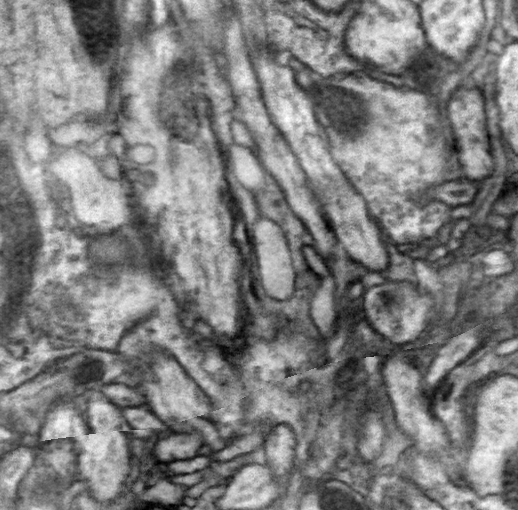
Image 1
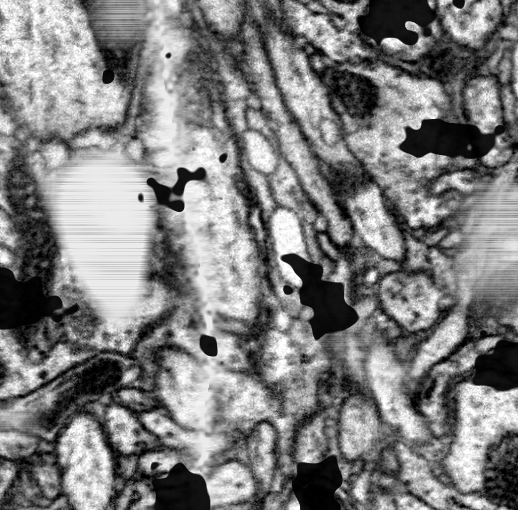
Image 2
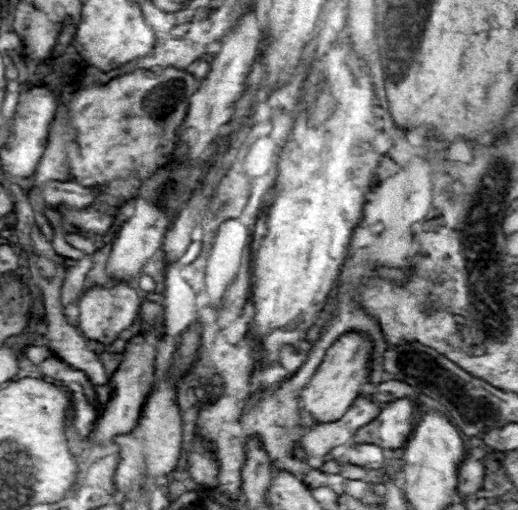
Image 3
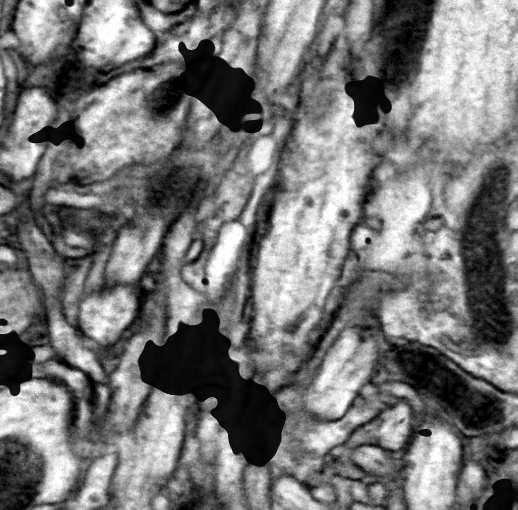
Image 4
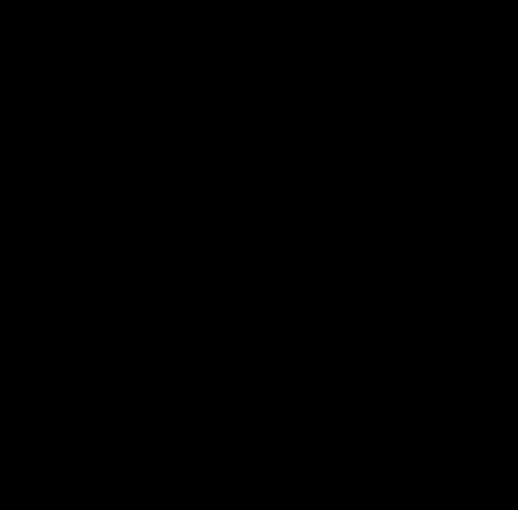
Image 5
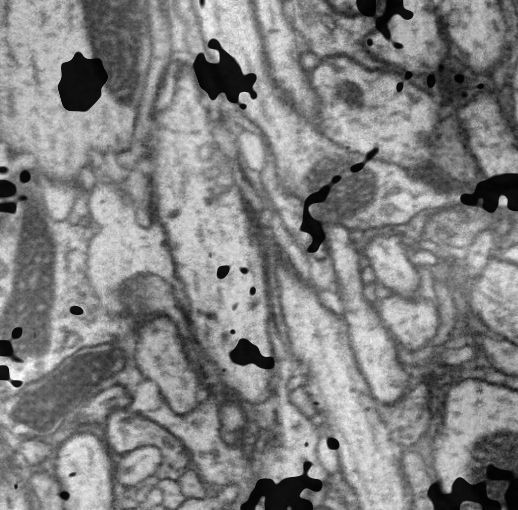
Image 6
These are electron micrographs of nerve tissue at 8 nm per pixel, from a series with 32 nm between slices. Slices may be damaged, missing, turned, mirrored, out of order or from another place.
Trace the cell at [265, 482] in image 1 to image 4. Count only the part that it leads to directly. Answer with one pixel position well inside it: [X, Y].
[295, 498]

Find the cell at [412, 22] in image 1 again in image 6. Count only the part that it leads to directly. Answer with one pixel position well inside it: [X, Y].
[411, 37]

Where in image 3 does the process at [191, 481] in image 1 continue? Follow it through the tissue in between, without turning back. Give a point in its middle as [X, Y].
[356, 488]

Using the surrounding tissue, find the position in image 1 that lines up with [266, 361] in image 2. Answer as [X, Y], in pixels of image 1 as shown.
[251, 374]

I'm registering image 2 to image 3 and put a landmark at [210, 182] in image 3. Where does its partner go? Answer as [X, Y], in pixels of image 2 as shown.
[306, 173]

